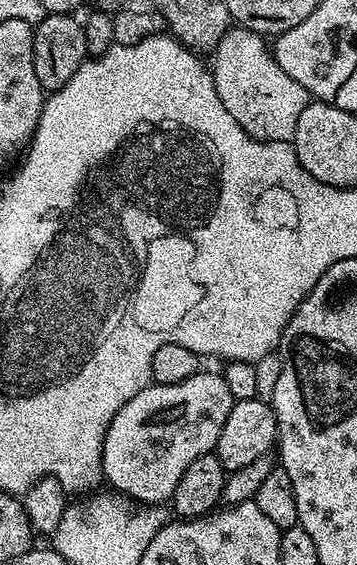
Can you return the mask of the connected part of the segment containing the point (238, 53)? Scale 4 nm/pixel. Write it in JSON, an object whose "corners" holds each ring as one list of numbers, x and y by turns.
{"corners":[[231,28,212,51,213,58,214,87,224,108,228,108,232,115,232,120,236,120,236,124,240,124,240,128,244,128,248,136,259,138,262,142,290,142,296,132,296,123,300,121,300,112,304,112,312,96,303,86,296,84,296,80,292,80,292,76,288,76,284,68,280,68,267,39,263,35,252,33,251,30]]}

